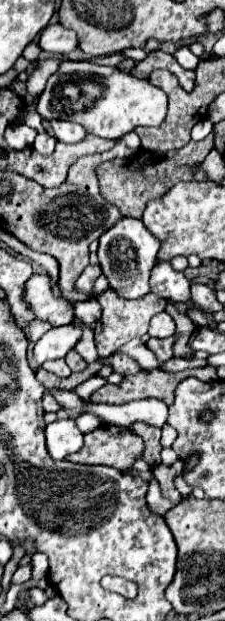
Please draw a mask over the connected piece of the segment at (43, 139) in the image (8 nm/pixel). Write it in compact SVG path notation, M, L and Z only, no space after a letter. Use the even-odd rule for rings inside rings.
M45 132L43 134L37 134L37 138L35 138L35 150L41 152L41 154L51 154L55 150L55 144L57 144L57 140L53 140Z

